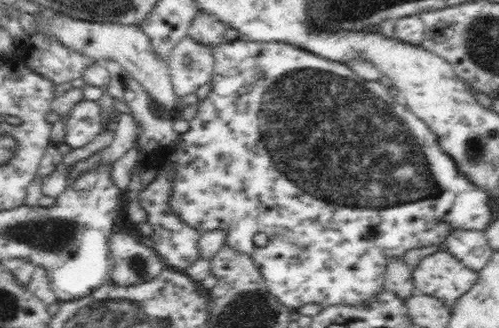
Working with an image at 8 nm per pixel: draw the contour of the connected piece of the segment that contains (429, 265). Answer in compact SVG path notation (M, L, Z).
M442 250L421 259L412 271L416 292L434 296L450 309L478 279L477 272Z

